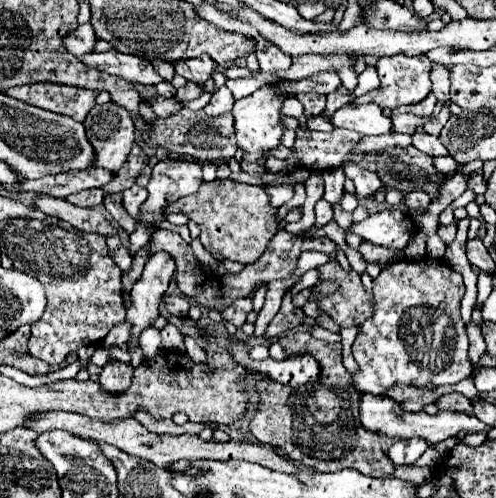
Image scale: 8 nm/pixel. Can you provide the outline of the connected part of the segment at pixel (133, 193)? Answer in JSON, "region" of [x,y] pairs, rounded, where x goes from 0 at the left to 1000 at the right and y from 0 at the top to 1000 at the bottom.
{"region":[[[268,371],[256,384],[248,384],[248,412],[256,420],[260,432],[276,436],[280,432],[280,412],[288,412],[288,404],[296,400],[296,380]]]}

